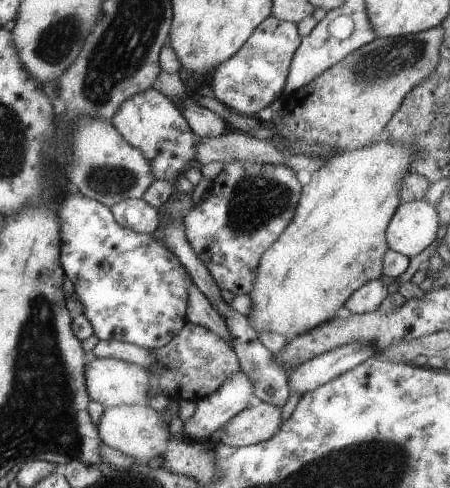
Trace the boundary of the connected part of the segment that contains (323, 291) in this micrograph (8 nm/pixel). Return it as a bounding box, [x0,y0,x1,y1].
[246,139,414,339]

